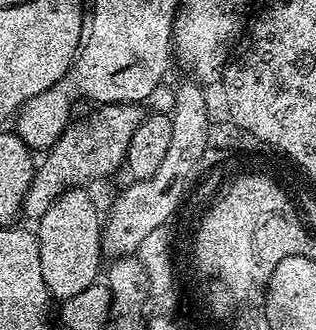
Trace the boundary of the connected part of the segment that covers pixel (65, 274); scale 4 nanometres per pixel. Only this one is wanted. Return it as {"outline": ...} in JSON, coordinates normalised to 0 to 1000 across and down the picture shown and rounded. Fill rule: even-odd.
{"outline":[[[215,570],[190,600],[174,600],[168,618],[142,642],[142,655],[117,664],[117,718],[123,724],[123,773],[130,776],[130,836],[142,848],[149,879],[165,906],[209,909],[269,885],[297,855],[316,852],[313,803],[332,794],[323,758],[320,642],[301,627],[294,603],[275,591],[263,570]]]}

